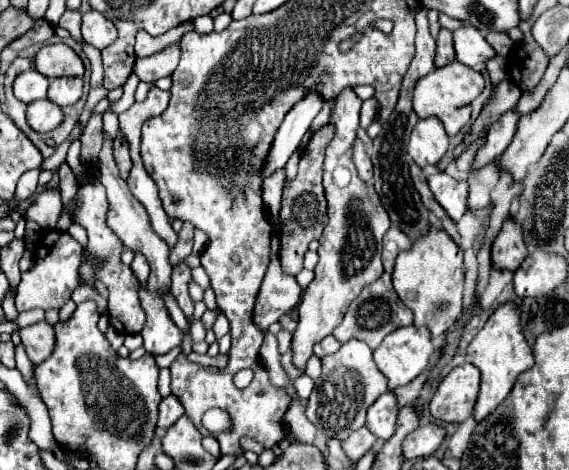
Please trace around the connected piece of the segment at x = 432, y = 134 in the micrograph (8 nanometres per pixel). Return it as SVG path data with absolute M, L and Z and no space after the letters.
M439 118L419 120L411 132L407 152L417 166L437 164L449 148L449 136Z

